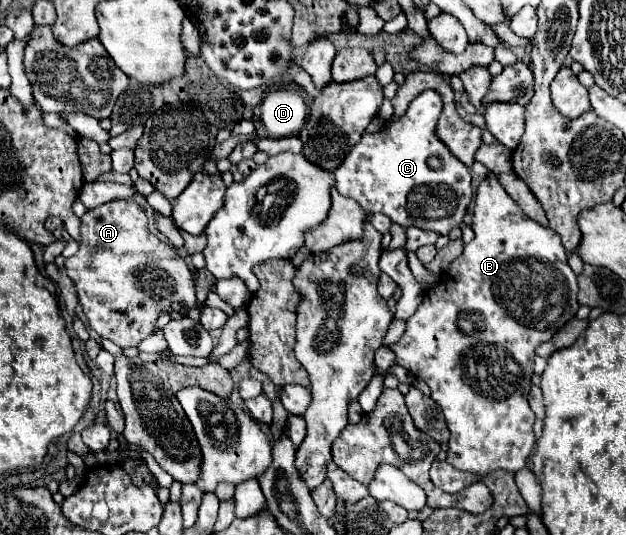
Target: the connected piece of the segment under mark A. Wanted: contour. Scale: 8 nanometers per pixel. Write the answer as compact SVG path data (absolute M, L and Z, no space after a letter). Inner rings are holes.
M119 199L97 209L87 209L81 217L81 247L73 257L65 259L65 269L77 287L79 303L91 329L121 349L137 347L141 339L151 335L157 319L169 313L173 303L187 309L197 303L187 263L171 243L151 233L149 219L135 201ZM153 269L159 269L159 299L147 299L145 291L149 285L147 271Z

